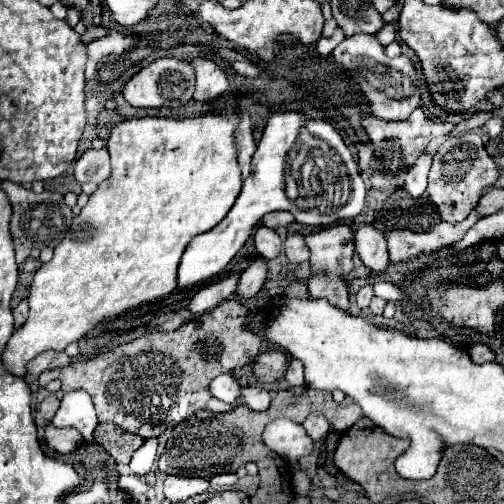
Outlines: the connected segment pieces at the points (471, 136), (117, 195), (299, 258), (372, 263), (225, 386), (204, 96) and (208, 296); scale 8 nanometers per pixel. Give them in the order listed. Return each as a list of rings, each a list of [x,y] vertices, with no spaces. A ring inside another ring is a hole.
[[[468,132],[456,138],[448,138],[432,156],[432,168],[428,176],[428,196],[444,222],[458,224],[464,218],[468,218],[472,208],[476,208],[482,190],[486,186],[492,186],[494,180],[498,178],[500,168],[488,156],[484,140],[476,132]]]
[[[206,114],[206,116],[198,116],[198,118],[132,118],[132,120],[124,120],[120,124],[116,124],[110,130],[108,136],[108,152],[112,158],[112,176],[108,180],[104,180],[98,190],[90,196],[88,204],[80,210],[78,216],[74,216],[72,222],[72,230],[68,230],[66,238],[54,248],[54,258],[50,262],[44,262],[32,280],[30,286],[30,294],[28,294],[28,302],[30,302],[30,314],[28,320],[24,322],[24,326],[16,328],[12,338],[6,344],[6,350],[2,354],[4,366],[10,374],[24,378],[26,376],[26,364],[36,358],[40,352],[44,350],[64,350],[68,344],[78,342],[80,338],[84,338],[88,332],[92,332],[98,324],[102,324],[104,320],[110,320],[122,312],[128,312],[130,308],[136,308],[140,304],[148,304],[154,302],[170,292],[176,290],[176,274],[178,274],[178,264],[182,258],[184,248],[188,246],[188,242],[202,232],[212,230],[218,222],[222,222],[222,218],[228,214],[228,210],[234,206],[238,194],[242,189],[241,171],[237,160],[237,150],[234,148],[234,128],[238,124],[238,116],[236,114]]]
[[[290,234],[284,242],[284,248],[286,248],[286,256],[290,262],[306,262],[310,258],[310,250],[302,234]]]
[[[362,226],[362,228],[356,230],[356,252],[358,252],[360,260],[374,274],[384,272],[388,268],[388,264],[390,264],[386,238],[374,226]]]
[[[220,374],[210,384],[210,394],[214,398],[222,400],[222,402],[228,402],[228,404],[234,404],[236,402],[238,390],[240,390],[240,384],[230,374]]]
[[[196,58],[196,60],[192,60],[192,66],[196,70],[194,100],[212,100],[230,88],[224,70],[216,62]]]
[[[230,274],[218,282],[210,282],[204,288],[200,288],[194,298],[188,304],[188,310],[192,314],[204,314],[214,310],[218,304],[222,304],[224,300],[228,300],[234,290],[236,290],[236,282],[238,282],[240,274]]]

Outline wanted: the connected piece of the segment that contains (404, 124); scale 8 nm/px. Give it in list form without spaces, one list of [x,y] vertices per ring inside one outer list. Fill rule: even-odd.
[[[416,108],[406,120],[380,120],[374,116],[366,116],[362,120],[364,130],[370,136],[370,142],[374,144],[374,164],[372,164],[372,188],[376,190],[392,190],[404,186],[404,174],[412,168],[416,158],[426,150],[428,142],[432,138],[447,135],[455,125],[455,122],[446,121],[438,124],[424,116],[422,108]]]

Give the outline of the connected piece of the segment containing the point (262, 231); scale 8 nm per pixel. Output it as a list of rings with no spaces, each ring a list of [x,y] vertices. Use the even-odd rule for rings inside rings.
[[[260,226],[256,230],[256,234],[254,234],[254,246],[256,246],[258,254],[262,258],[266,258],[266,260],[274,260],[282,252],[282,240],[280,240],[280,236],[274,230],[264,228],[264,226]]]

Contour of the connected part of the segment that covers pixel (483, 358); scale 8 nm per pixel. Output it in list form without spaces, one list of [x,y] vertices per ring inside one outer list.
[[[480,342],[470,344],[468,354],[470,354],[470,358],[472,358],[476,364],[484,364],[484,362],[492,362],[492,360],[494,360],[494,352],[492,352],[486,344],[480,344]]]

